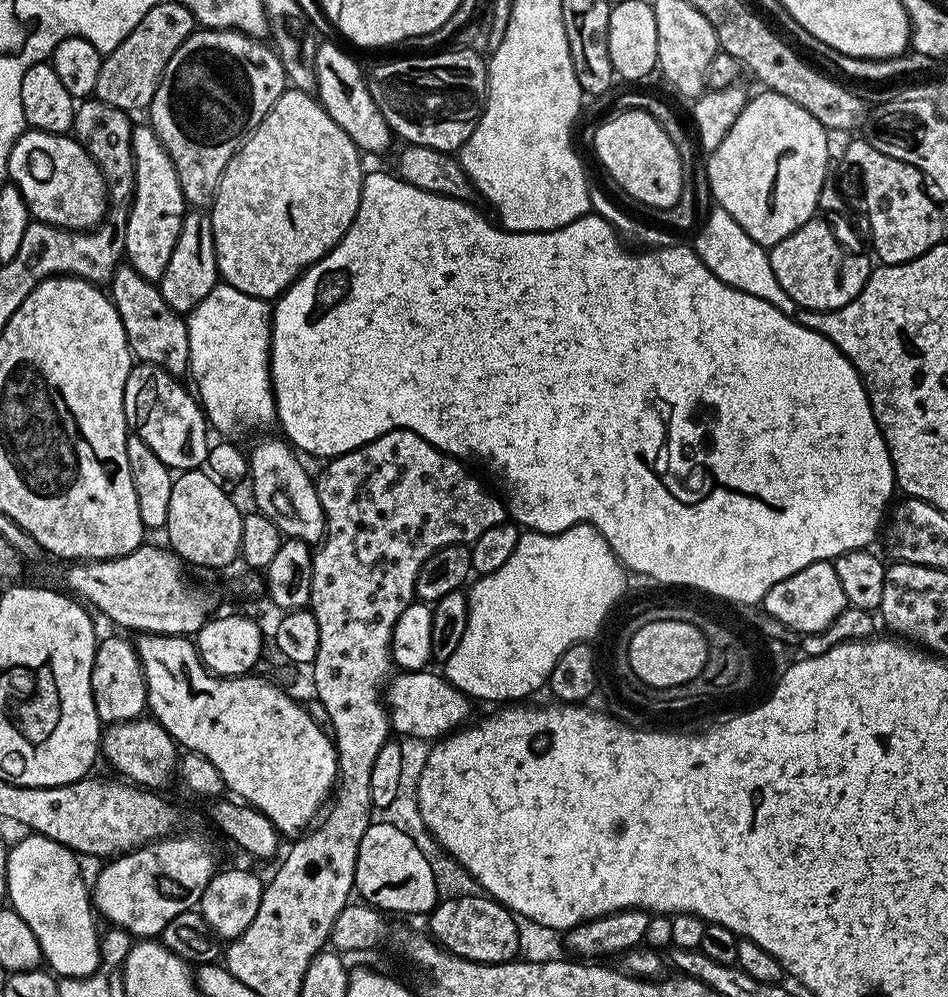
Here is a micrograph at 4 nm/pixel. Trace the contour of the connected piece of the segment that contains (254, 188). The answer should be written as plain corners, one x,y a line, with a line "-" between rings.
289,87
287,91
284,91
270,107
266,118
262,118
260,125
248,135
244,145
230,158
230,162
220,179
216,199
210,205
212,233
216,247
216,270
219,279
238,290
242,290
242,294
247,296
256,296
260,300
269,302
279,298
311,264
317,264
326,253
334,250
334,246
338,246
338,242
346,234
346,230
350,230
350,226
358,214
360,195
366,175
366,168
360,165
360,159
362,159
362,153
350,138
350,134
346,134
346,130
342,130
342,126
338,126
338,122
334,122
334,118
330,118
330,114
326,114
326,110
316,96
299,92
294,87

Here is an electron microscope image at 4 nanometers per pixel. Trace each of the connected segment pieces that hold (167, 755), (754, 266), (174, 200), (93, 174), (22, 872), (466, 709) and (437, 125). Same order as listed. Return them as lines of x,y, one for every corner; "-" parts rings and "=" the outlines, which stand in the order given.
137,718
135,720
107,725
102,732
102,756
103,759
105,756
121,772
119,775
125,781
149,790
163,789
163,784
171,776
173,779
174,773
178,768
178,745
176,741
172,739
172,735
162,725
151,718
=
713,207
713,212
699,225
700,233
696,236
694,247
698,258
706,262
710,274
714,278
722,278
726,286
734,286
734,290
742,290
746,294
754,294
754,298
762,298
762,302
770,302
778,310
789,314
797,311
797,304
786,290
778,283
778,278
774,278
774,266
770,266
768,257
769,249
765,245
754,242
738,222
734,222
731,214
722,207
=
151,126
133,127
132,153
136,159
136,179
132,190
130,218
126,222
124,254
127,263
138,270
142,278
159,282
162,274
166,274
170,254
174,254
174,242
178,242
186,201
178,182
178,170
174,170
170,154
166,154
158,134
=
25,131
8,159
8,180
16,185
31,219
59,228
91,230
108,215
108,185
102,170
75,138
59,132
=
24,834
24,837
16,845
13,843
8,850
7,903
20,915
22,922
26,922
30,930
34,930
41,957
46,961
47,967
60,978
94,976
101,967
101,933
98,928
96,932
98,916
94,911
89,881
84,881
79,862
81,863
77,853
71,848
35,834
=
404,670
401,676
393,675
386,688
386,704
390,709
390,728
393,733
401,732
416,740
435,742
465,727
473,719
474,704
439,671
428,671
=
468,48
444,51
448,50
420,54
424,56
408,56
405,60
388,60
385,64
378,65
373,72
369,71
366,79
378,110
386,118
389,129
399,139
401,136
401,141
455,153
470,138
474,126
484,112
484,103
488,100
488,65
485,57
480,57

